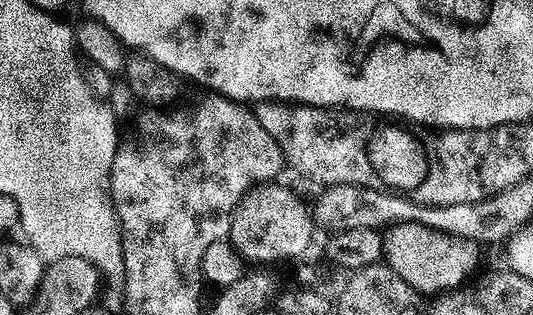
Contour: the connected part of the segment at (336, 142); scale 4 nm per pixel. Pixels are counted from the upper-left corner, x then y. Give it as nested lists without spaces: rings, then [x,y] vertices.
[[[276,101],[256,104],[255,114],[259,125],[263,125],[263,129],[267,129],[267,133],[271,133],[271,137],[275,137],[275,141],[279,141],[279,147],[283,149],[288,166],[293,167],[300,174],[311,177],[325,187],[338,187],[341,183],[350,183],[360,187],[395,191],[392,183],[388,183],[388,180],[382,178],[377,167],[371,165],[371,155],[368,152],[369,142],[372,141],[373,135],[379,128],[378,120],[372,114],[327,107],[290,105]]]

